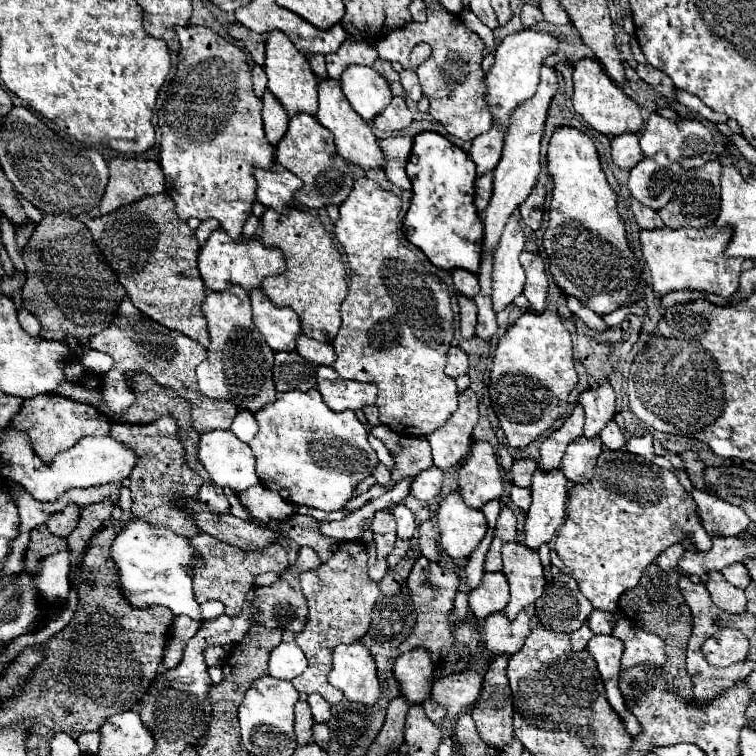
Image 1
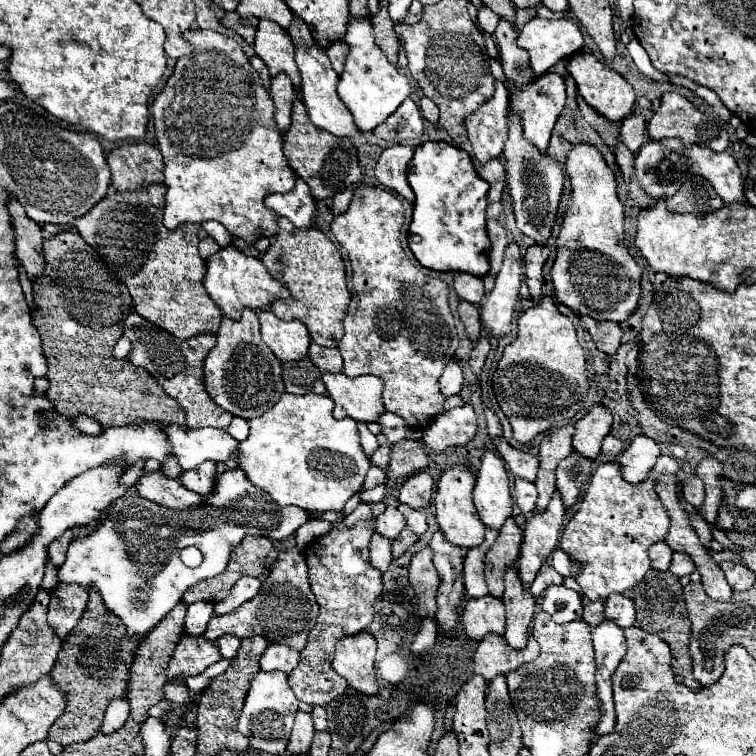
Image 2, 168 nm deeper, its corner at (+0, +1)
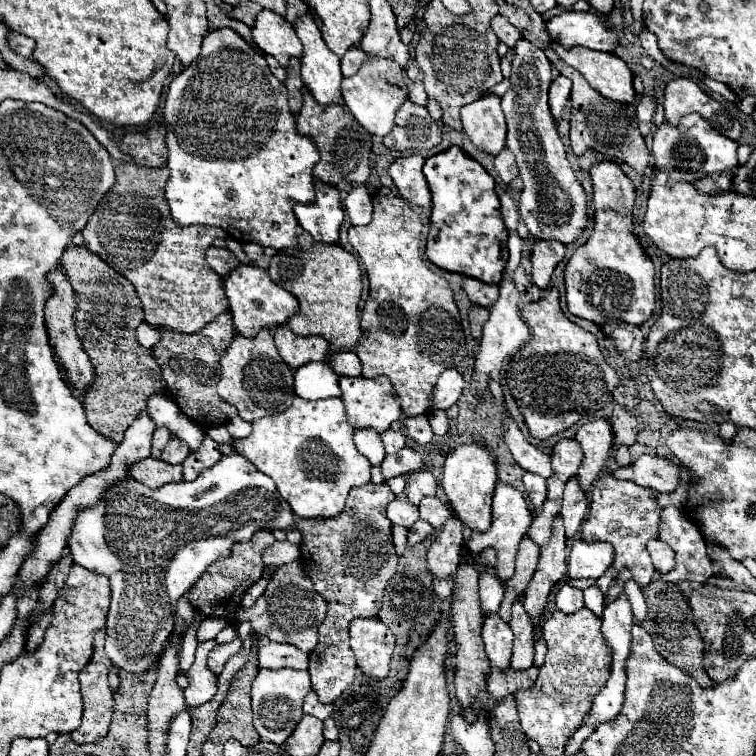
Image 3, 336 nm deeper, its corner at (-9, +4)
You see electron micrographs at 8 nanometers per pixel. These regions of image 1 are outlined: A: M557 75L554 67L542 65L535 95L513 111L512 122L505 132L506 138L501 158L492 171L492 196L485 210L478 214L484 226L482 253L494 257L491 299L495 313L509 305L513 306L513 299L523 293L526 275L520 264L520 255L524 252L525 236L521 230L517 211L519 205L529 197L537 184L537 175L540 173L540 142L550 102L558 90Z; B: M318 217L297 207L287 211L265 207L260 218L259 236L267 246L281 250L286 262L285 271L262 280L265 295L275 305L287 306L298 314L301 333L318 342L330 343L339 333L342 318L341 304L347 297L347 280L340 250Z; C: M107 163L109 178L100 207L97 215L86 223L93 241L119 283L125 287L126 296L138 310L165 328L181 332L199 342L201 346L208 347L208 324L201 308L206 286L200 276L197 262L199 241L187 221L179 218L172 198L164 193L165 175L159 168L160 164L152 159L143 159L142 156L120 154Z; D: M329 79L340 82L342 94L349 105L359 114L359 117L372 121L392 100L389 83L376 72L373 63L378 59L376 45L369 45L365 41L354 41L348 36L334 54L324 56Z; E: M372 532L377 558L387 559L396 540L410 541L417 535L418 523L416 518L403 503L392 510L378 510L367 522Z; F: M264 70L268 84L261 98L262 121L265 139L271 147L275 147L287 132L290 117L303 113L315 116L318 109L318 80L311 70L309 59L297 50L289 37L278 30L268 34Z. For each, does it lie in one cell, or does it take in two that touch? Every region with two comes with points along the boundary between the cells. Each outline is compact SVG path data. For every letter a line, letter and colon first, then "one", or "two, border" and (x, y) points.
A: two, border (516, 213), (512, 213), (503, 224), (493, 255)
B: one
C: two, border (163, 193), (144, 195), (131, 203), (97, 215)
D: two, border (371, 67), (365, 64), (350, 64), (341, 73), (339, 80)
E: two, border (391, 510), (395, 521), (395, 534), (398, 538)
F: two, border (267, 91), (280, 104), (290, 116)

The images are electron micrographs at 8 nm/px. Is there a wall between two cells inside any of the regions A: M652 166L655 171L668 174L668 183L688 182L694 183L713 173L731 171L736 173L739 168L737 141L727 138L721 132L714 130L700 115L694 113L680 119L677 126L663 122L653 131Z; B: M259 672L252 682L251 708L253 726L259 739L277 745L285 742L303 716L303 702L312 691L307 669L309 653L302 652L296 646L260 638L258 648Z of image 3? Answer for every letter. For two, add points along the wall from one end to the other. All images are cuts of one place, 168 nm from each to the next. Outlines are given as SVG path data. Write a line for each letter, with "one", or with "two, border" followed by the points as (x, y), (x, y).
A: one
B: two, border (259, 668), (276, 669), (291, 667), (306, 671)

